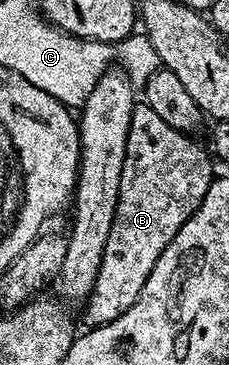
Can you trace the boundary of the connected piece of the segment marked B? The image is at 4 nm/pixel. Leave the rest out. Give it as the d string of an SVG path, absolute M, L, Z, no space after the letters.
M144 102L135 103L132 126L128 130L128 150L124 154L124 170L120 178L120 198L116 202L112 230L108 234L108 246L104 246L104 258L96 274L94 289L85 301L86 316L91 320L91 325L107 324L120 318L120 314L124 314L124 310L128 310L128 306L132 306L136 298L140 298L140 290L144 290L144 282L148 282L148 274L152 274L156 258L164 254L168 242L176 238L180 226L188 222L188 218L200 206L204 194L208 194L212 179L212 156L194 139L193 135L168 126L168 122L164 122L164 118L160 118L160 114L156 114L156 110L152 110Z

